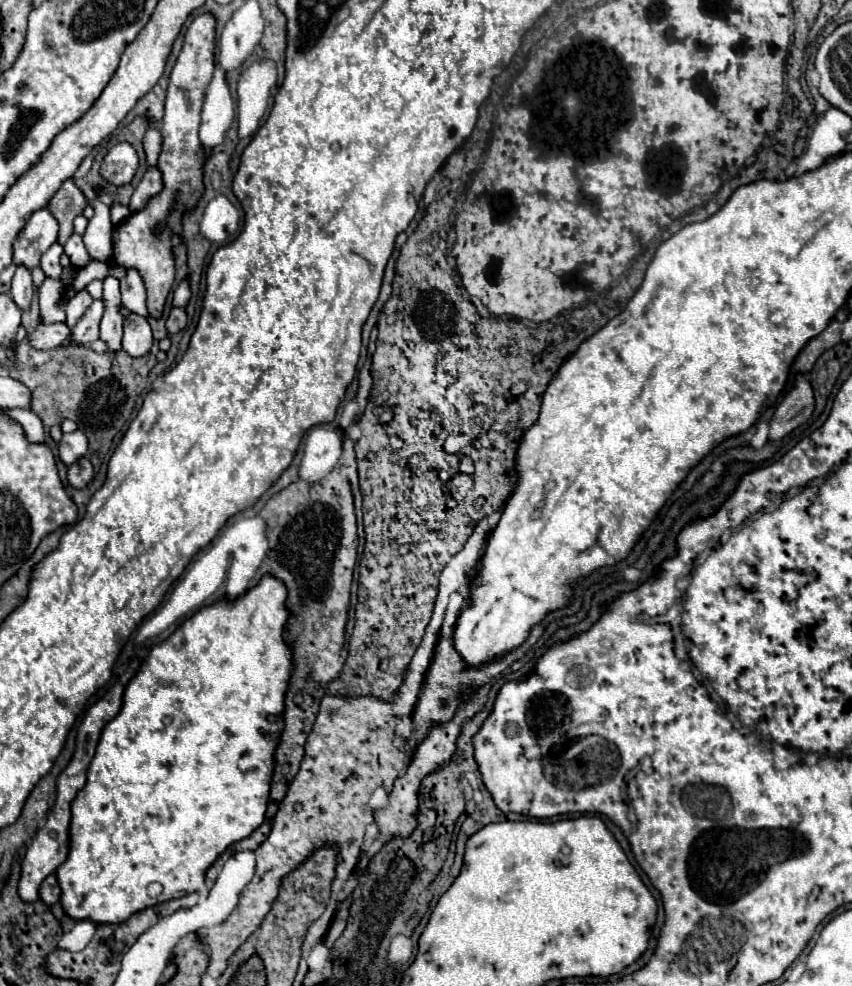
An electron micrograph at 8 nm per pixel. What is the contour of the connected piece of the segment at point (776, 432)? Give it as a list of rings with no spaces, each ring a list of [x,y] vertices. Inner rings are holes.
[[[798,375],[794,389],[780,401],[772,419],[768,441],[780,441],[798,425],[806,423],[814,411],[814,393],[806,375]]]

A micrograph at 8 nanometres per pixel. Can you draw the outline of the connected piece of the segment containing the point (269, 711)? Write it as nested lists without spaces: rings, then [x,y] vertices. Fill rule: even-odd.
[[[266,575],[254,589],[244,593],[240,599],[222,599],[210,607],[200,609],[196,615],[186,619],[164,643],[154,645],[150,649],[148,657],[142,661],[140,671],[124,691],[124,703],[120,713],[104,727],[96,747],[96,755],[88,767],[88,781],[72,801],[70,853],[68,859],[56,871],[56,879],[62,891],[60,903],[68,917],[78,921],[92,921],[96,925],[124,923],[130,915],[146,907],[200,891],[204,887],[204,875],[208,867],[216,861],[216,857],[224,853],[228,845],[248,837],[256,827],[262,825],[274,767],[274,749],[284,727],[284,691],[288,687],[288,671],[292,671],[292,655],[288,655],[288,647],[284,647],[282,631],[284,583],[280,583],[280,579],[272,579],[272,575]],[[150,883],[162,885],[162,893],[158,899],[148,897],[146,889]]]

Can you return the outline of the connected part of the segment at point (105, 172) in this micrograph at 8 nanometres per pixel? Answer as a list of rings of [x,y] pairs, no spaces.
[[[116,143],[102,159],[100,177],[114,187],[122,187],[134,179],[138,165],[138,153],[130,143]]]

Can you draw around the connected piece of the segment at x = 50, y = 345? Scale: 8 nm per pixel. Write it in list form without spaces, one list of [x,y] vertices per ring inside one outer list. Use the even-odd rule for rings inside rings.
[[[52,323],[52,325],[38,325],[30,335],[28,335],[28,343],[34,349],[40,351],[48,351],[58,347],[66,337],[68,337],[68,325],[66,323]]]

